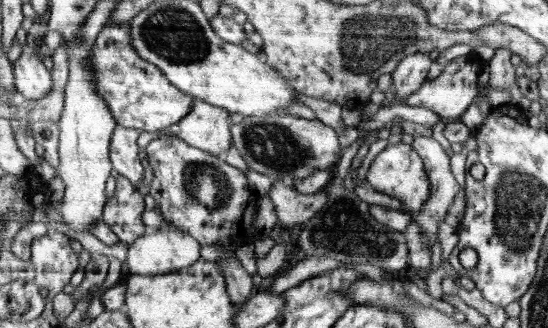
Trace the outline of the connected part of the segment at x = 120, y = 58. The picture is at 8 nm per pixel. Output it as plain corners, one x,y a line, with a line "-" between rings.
106,20
94,40
90,68
94,68
94,80
98,80
98,93
114,114
118,126
136,128
141,132
156,132
180,123
192,111
195,100
187,92
170,84
157,65
144,60
134,48
131,21
114,24

